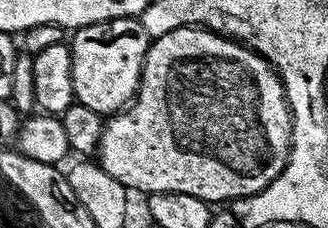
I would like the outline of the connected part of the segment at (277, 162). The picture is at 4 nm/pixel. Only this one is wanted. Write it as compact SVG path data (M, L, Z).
M182 25L150 42L135 98L120 113L104 120L99 162L124 187L148 193L191 193L191 197L216 205L224 199L244 201L259 194L285 167L292 142L289 103L269 62L240 41L204 27Z

